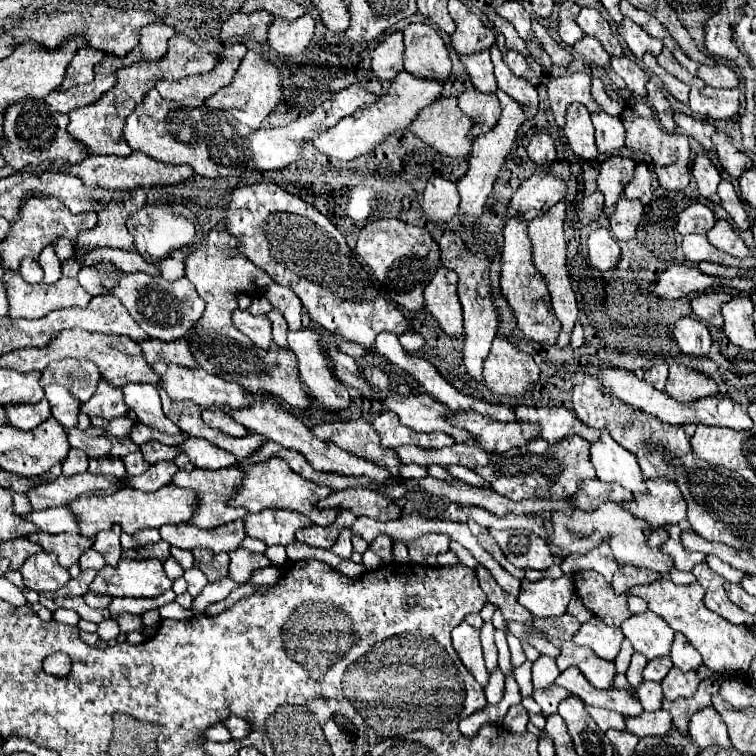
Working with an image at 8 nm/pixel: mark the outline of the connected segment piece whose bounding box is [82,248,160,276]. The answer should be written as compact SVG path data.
M96 248L90 254L82 254L84 266L98 264L100 260L108 260L108 262L120 266L120 270L124 270L124 272L146 272L146 274L152 274L152 276L160 276L160 270L156 268L156 264L144 260L136 252L114 250L114 248Z

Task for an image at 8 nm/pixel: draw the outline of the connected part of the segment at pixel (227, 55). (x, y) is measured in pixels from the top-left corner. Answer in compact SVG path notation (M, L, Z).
M242 42L232 44L224 50L222 60L214 70L206 74L186 76L176 82L160 80L156 82L156 90L166 100L176 100L176 102L182 102L184 106L202 106L208 100L208 96L216 94L220 88L224 88L234 78L246 50L248 46Z

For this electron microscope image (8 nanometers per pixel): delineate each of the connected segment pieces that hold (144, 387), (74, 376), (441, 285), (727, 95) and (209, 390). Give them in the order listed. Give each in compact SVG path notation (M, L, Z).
M126 384L122 386L122 394L124 394L124 404L136 412L138 420L146 426L152 426L160 432L166 434L176 434L180 432L162 412L162 404L160 404L160 394L158 394L158 386L156 384Z
M64 358L48 364L48 368L42 370L38 382L42 388L50 384L60 384L68 388L80 402L86 402L96 392L96 386L100 382L100 372L94 364L88 364L86 360Z
M440 266L430 284L424 288L424 308L430 316L438 320L440 328L448 336L464 336L462 308L456 300L454 284L456 272L448 270L446 266Z
M692 88L690 90L690 102L688 102L690 110L712 118L712 120L726 120L736 116L738 108L740 108L740 92L738 90L698 90Z
M150 364L150 368L152 368L152 372L156 372L160 376L160 388L174 402L192 400L202 410L210 408L214 404L230 404L232 408L242 408L244 404L248 404L248 400L244 398L244 388L240 384L224 382L218 376L212 376L212 374L204 372L204 368L200 368L200 366L186 368L186 366L178 366L178 364Z

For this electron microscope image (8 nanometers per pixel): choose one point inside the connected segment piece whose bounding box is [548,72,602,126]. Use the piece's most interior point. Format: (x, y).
(563, 91)

